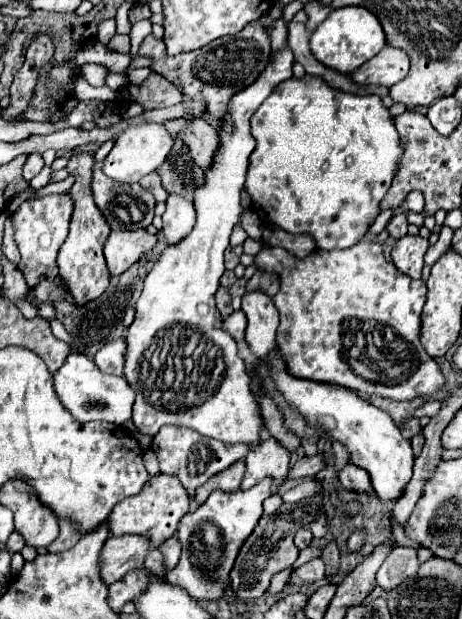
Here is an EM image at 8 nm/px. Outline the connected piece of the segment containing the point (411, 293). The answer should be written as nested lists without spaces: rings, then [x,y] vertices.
[[[375,237],[361,241],[349,249],[331,249],[331,251],[323,251],[323,249],[315,249],[311,251],[307,257],[299,259],[295,255],[291,255],[287,249],[281,247],[265,247],[259,251],[259,255],[255,257],[255,263],[259,269],[263,271],[273,271],[279,275],[281,281],[281,289],[279,293],[273,297],[277,311],[281,313],[281,323],[277,329],[277,345],[281,345],[281,353],[289,365],[289,373],[293,373],[295,377],[303,377],[303,379],[313,379],[313,381],[323,381],[323,383],[335,383],[335,385],[345,385],[349,389],[355,389],[359,393],[367,393],[367,395],[379,395],[379,397],[387,397],[393,401],[411,401],[413,397],[427,397],[433,395],[437,391],[441,391],[445,387],[445,377],[441,373],[441,367],[433,361],[433,357],[429,357],[421,345],[421,309],[425,303],[425,293],[427,293],[427,285],[421,279],[409,279],[405,277],[405,273],[401,273],[393,263],[389,263],[383,257],[381,251],[381,243],[377,243]]]

